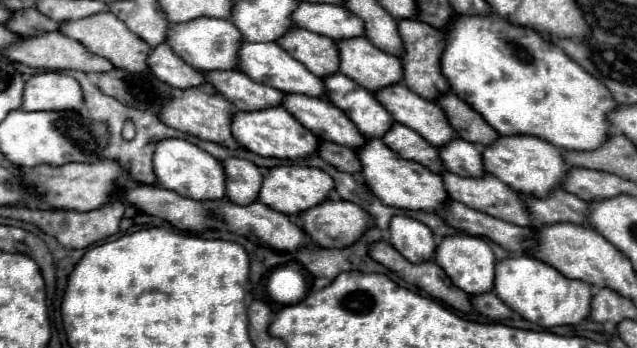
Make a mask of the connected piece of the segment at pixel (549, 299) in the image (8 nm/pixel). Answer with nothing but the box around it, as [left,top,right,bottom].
[494,253,592,329]

